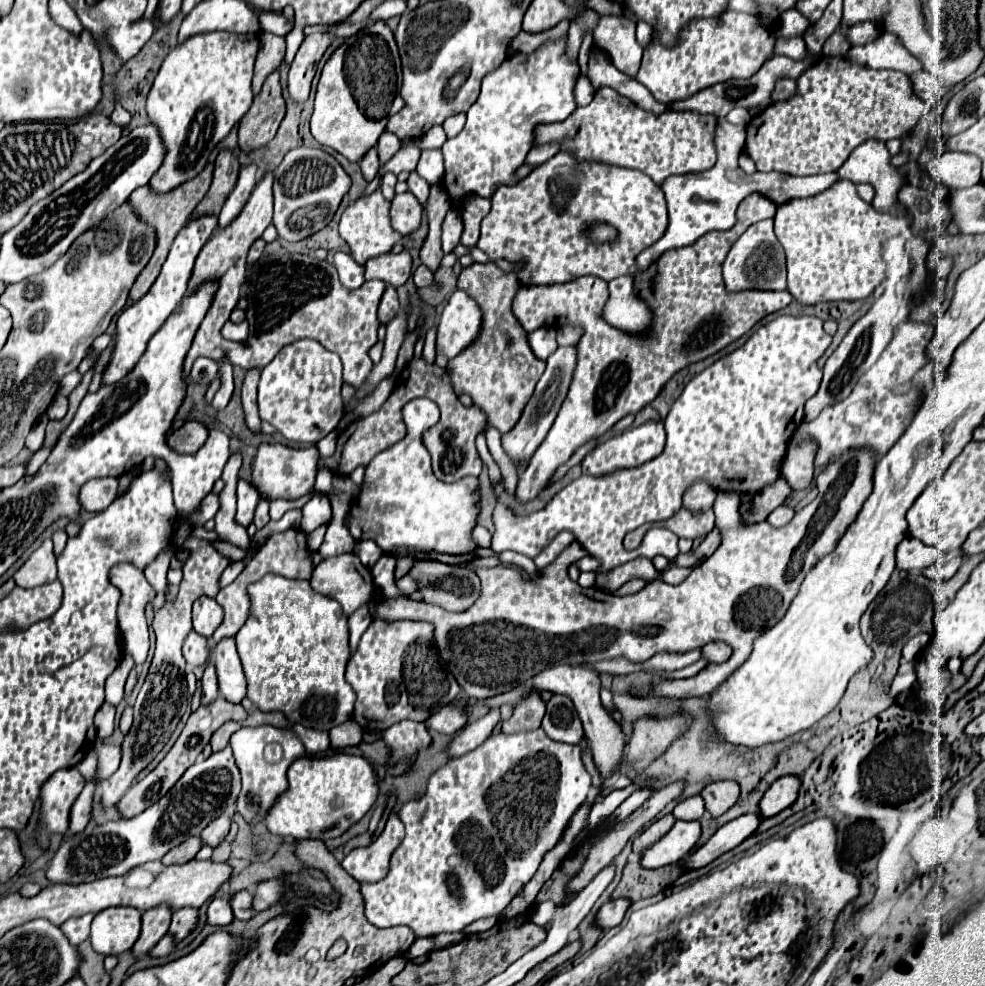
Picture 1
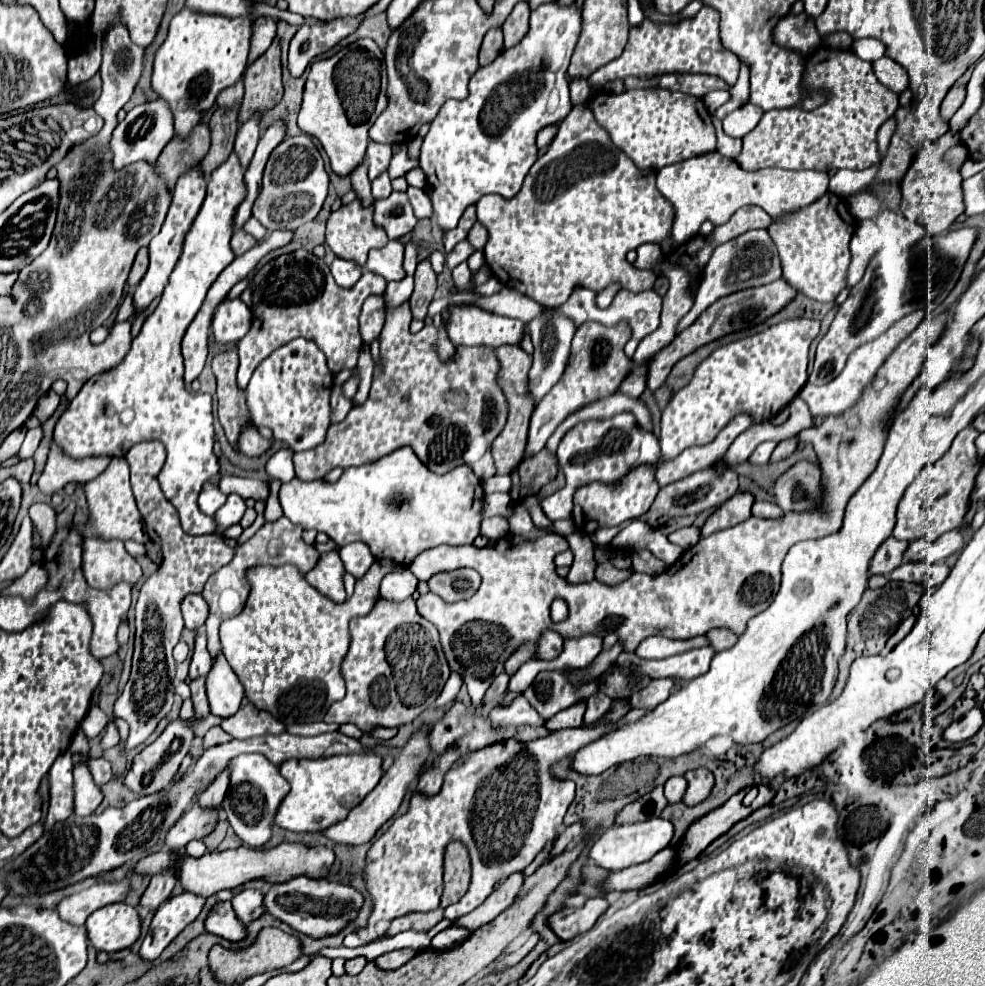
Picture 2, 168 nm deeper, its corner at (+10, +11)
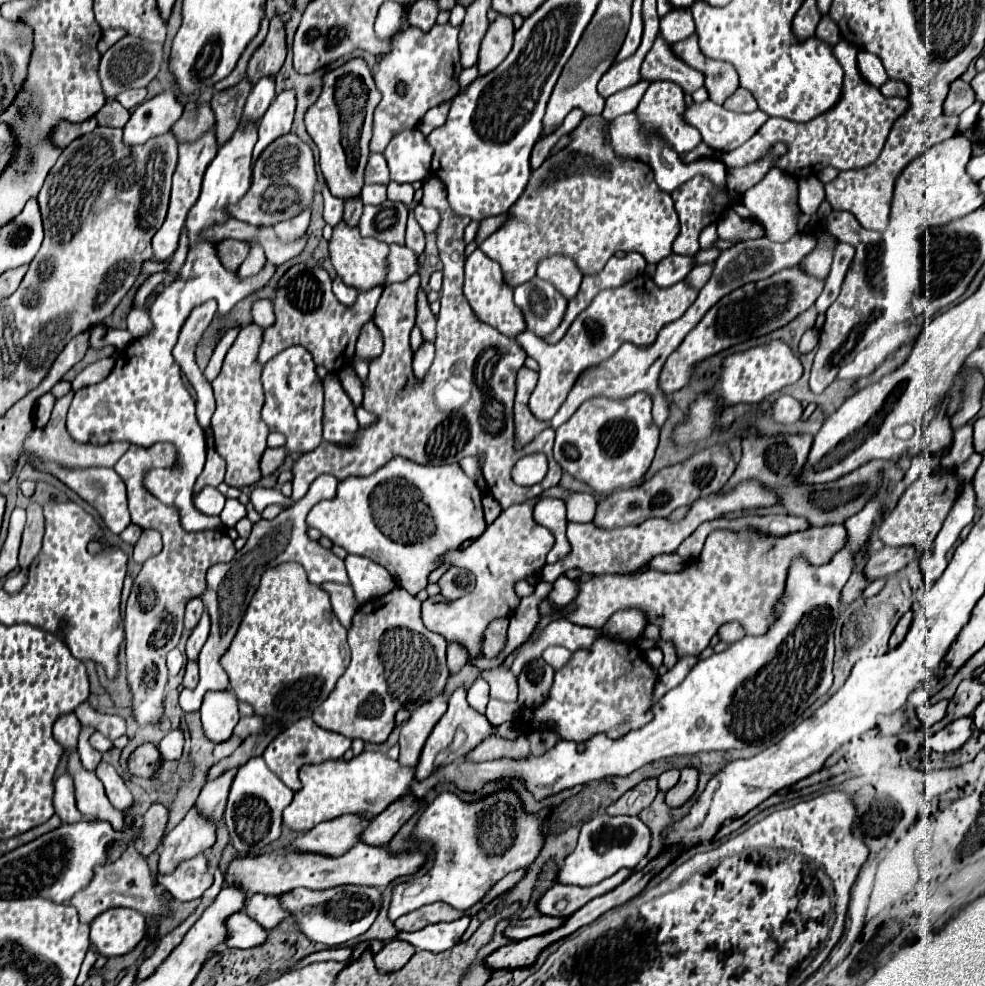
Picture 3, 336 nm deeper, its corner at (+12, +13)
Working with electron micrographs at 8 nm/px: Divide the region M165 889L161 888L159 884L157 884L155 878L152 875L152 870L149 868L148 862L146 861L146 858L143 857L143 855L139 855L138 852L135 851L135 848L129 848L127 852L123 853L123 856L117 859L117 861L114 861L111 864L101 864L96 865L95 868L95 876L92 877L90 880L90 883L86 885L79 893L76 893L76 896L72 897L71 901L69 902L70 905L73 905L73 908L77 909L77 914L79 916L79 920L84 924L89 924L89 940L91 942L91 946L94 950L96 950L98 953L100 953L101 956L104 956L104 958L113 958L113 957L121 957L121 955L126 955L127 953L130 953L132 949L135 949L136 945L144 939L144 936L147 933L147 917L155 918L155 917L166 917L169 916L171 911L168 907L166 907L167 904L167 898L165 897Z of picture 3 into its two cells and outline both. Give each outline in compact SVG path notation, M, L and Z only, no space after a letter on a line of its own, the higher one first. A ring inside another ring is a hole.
M133 847L129 848L127 852L123 853L123 856L111 864L96 865L95 876L92 877L90 883L88 883L86 887L81 889L79 893L76 893L76 896L72 897L69 904L77 909L79 920L84 924L92 924L92 921L104 913L104 911L118 907L134 909L142 913L142 915L145 915L145 917L166 917L170 915L171 911L166 907L167 898L164 893L165 889L157 884L146 858L143 857L143 855L139 855Z
M125 907L108 909L89 924L89 940L104 958L121 957L135 949L147 933L147 917Z

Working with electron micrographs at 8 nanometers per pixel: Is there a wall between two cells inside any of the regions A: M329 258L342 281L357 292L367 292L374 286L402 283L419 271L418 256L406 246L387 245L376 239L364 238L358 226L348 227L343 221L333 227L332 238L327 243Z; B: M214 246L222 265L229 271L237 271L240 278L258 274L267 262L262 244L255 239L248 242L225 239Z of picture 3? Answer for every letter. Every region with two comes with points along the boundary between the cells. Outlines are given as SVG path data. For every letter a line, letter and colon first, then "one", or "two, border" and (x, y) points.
A: two, border (389, 246), (385, 277), (387, 282)
B: two, border (247, 242), (247, 254), (237, 267), (237, 270)

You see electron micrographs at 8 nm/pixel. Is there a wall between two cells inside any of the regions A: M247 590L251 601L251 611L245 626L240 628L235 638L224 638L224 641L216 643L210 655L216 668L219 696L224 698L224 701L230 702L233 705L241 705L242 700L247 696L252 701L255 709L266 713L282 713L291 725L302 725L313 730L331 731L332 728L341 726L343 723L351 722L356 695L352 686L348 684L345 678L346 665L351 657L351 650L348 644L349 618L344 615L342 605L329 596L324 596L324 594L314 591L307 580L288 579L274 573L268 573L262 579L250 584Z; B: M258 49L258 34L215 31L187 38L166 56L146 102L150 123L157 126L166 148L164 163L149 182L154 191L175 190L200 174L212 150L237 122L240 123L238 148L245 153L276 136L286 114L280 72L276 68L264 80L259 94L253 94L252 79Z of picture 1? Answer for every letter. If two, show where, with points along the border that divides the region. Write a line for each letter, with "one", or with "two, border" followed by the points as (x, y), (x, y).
A: two, border (235, 638), (237, 656), (246, 681), (247, 695)
B: two, border (254, 95), (247, 111), (239, 121)

